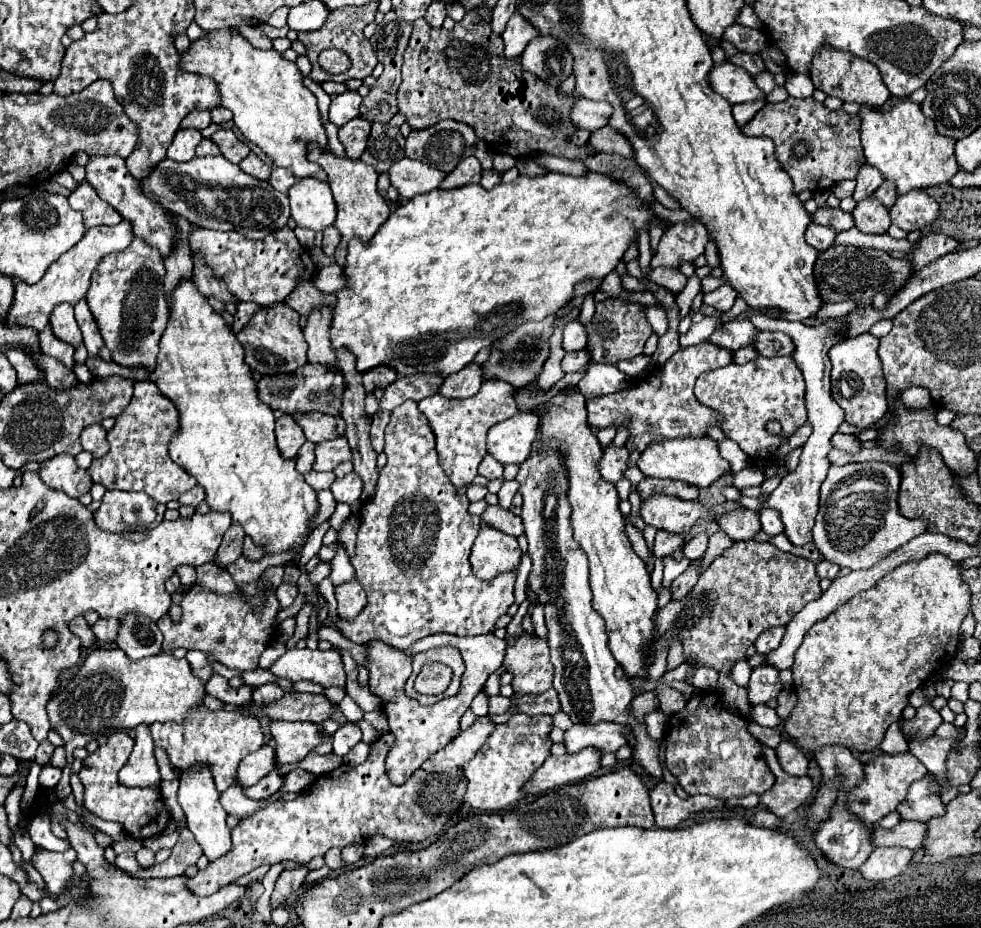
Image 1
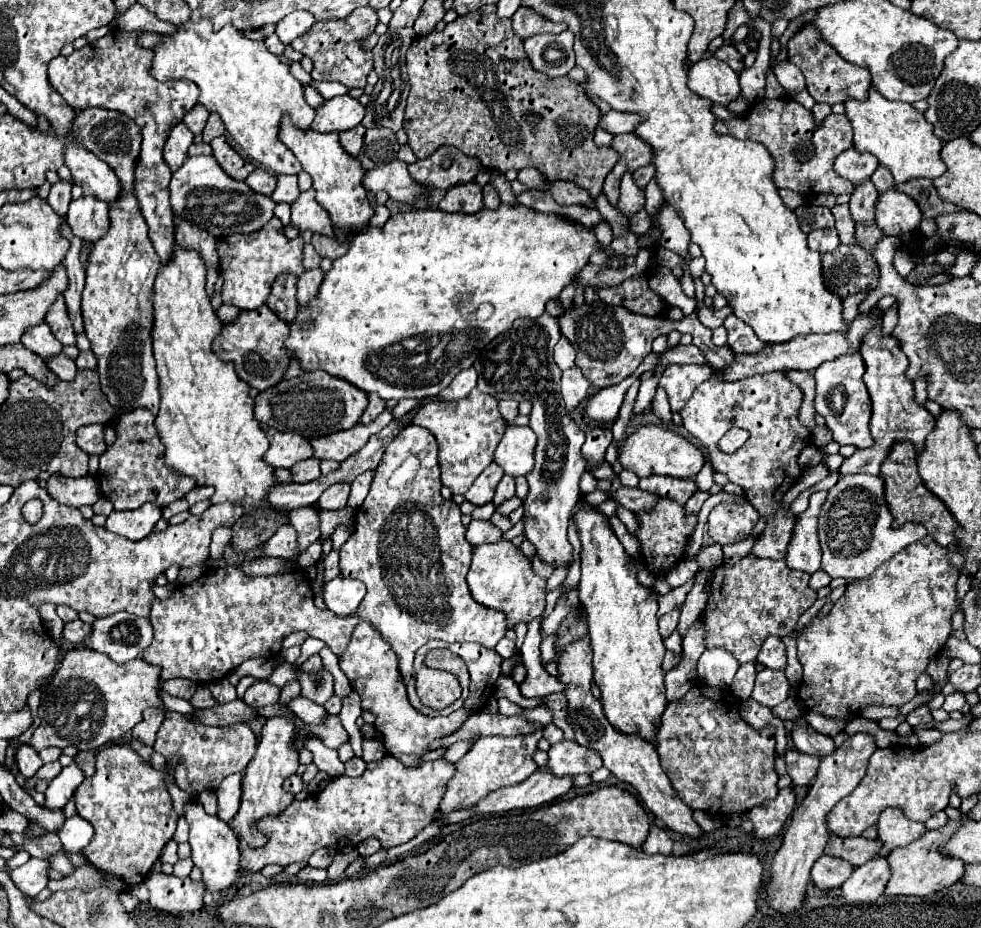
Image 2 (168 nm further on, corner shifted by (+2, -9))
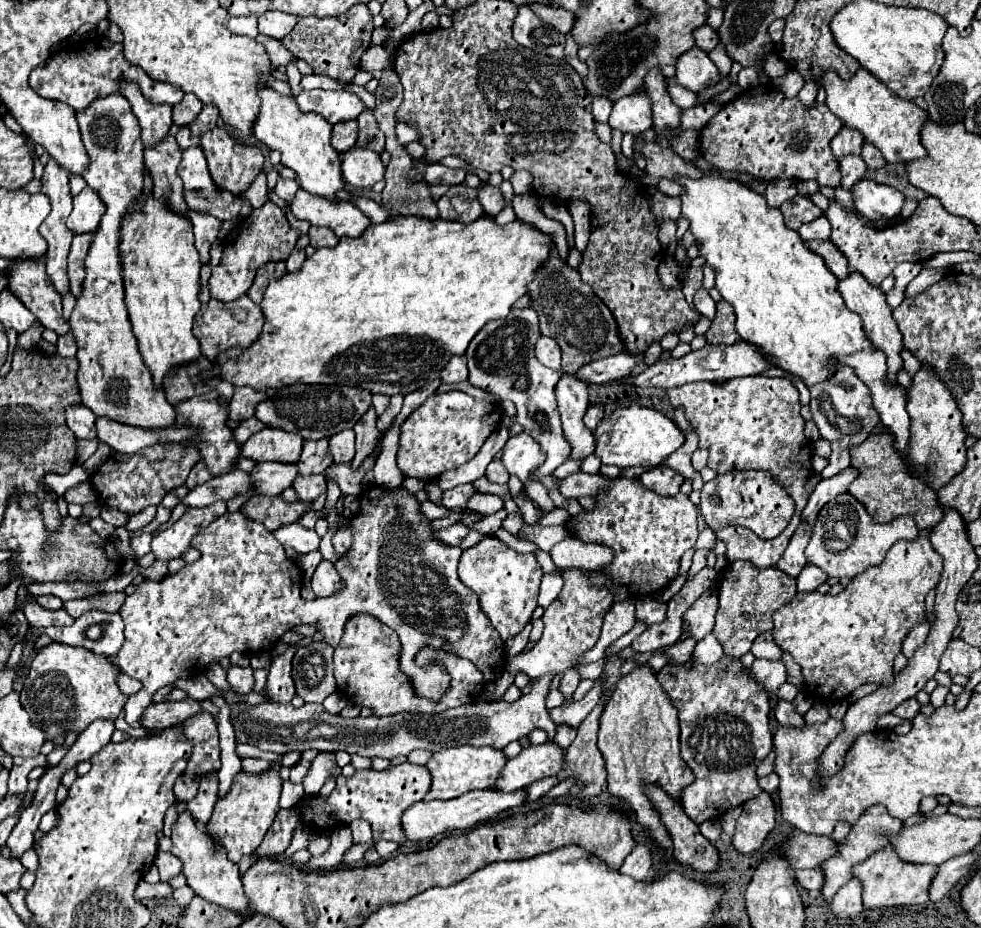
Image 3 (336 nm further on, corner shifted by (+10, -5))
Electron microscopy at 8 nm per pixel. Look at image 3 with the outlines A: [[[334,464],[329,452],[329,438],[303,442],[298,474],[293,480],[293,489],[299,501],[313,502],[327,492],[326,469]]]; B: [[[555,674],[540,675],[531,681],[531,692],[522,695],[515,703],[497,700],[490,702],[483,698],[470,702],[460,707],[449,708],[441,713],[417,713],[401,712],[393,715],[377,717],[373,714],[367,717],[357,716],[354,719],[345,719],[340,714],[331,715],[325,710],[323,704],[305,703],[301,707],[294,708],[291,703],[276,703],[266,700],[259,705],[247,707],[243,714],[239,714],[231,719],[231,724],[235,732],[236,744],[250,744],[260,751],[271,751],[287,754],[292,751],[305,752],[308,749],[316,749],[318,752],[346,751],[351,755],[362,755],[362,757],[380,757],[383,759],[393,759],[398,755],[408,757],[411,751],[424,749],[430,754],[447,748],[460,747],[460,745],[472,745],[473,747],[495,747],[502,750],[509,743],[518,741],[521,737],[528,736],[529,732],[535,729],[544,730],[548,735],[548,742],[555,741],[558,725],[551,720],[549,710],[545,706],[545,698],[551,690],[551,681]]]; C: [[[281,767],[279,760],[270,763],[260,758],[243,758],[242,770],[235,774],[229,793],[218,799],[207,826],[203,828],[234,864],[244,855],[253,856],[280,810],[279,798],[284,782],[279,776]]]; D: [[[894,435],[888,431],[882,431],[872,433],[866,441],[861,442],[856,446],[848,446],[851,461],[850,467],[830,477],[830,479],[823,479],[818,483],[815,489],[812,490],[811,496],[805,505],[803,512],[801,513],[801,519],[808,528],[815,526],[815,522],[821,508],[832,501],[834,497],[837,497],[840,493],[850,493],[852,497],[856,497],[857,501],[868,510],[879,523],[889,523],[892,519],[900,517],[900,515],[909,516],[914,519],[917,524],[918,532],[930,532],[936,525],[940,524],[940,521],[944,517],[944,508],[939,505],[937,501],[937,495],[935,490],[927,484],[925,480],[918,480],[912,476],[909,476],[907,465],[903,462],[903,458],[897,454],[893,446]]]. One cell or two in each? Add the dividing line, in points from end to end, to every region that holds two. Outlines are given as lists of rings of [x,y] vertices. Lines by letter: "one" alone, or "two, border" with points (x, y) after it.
A: two, border (298, 474), (312, 473), (325, 474)
B: one
C: two, border (272, 763), (263, 772), (257, 774), (248, 774), (242, 770)
D: two, border (850, 466), (856, 470), (857, 474), (845, 489), (846, 491)

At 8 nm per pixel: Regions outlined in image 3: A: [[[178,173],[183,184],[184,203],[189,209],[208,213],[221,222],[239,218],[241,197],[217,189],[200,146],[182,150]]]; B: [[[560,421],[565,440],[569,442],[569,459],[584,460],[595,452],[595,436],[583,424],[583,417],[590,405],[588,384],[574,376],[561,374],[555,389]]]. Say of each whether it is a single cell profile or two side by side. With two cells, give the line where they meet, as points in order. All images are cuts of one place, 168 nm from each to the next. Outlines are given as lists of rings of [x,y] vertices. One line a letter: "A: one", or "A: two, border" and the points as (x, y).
A: one
B: one

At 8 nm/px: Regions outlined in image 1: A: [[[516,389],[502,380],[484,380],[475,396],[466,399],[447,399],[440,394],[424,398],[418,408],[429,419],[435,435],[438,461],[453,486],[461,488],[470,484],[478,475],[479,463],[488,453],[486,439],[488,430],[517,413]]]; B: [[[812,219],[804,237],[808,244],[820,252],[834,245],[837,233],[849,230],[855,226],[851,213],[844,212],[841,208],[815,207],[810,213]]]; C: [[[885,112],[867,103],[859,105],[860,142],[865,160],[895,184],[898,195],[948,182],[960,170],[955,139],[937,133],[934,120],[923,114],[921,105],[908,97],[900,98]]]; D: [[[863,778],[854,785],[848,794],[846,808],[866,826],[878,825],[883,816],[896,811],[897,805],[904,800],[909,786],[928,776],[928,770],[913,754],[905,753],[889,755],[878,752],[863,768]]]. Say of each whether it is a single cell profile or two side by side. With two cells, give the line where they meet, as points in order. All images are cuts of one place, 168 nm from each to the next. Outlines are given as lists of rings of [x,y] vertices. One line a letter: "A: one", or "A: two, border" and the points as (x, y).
A: one
B: two, border (812, 221), (822, 225), (830, 225), (837, 232)
C: one
D: one

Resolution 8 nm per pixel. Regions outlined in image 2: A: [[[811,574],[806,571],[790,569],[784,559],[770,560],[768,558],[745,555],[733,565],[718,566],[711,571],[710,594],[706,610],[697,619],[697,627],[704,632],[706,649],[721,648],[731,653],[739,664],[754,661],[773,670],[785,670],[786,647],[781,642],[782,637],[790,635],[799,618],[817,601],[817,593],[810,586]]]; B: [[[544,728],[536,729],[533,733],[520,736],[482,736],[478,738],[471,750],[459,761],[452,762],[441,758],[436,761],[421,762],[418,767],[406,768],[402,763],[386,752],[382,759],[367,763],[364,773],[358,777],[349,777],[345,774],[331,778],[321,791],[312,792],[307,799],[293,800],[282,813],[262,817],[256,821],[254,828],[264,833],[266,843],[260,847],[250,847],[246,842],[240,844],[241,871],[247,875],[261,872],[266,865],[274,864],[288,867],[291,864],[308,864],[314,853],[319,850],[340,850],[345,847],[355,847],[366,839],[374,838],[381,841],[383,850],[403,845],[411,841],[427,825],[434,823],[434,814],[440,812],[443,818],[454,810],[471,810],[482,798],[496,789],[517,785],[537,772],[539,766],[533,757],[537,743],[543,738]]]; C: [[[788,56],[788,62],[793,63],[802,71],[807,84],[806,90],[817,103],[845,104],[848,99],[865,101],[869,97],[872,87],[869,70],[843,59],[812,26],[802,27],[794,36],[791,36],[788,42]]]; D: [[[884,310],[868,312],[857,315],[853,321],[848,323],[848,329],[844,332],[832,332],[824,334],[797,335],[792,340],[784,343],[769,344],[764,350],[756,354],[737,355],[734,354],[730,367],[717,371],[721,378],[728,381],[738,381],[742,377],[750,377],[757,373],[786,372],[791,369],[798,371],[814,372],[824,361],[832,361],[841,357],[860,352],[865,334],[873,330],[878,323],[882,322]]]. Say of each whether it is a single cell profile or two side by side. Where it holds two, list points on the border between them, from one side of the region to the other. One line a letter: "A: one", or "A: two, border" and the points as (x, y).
A: two, border (780, 638), (770, 635), (760, 645), (755, 658), (756, 661)
B: two, border (455, 762), (454, 772), (445, 785), (444, 795), (438, 803), (439, 810)
C: one
D: one

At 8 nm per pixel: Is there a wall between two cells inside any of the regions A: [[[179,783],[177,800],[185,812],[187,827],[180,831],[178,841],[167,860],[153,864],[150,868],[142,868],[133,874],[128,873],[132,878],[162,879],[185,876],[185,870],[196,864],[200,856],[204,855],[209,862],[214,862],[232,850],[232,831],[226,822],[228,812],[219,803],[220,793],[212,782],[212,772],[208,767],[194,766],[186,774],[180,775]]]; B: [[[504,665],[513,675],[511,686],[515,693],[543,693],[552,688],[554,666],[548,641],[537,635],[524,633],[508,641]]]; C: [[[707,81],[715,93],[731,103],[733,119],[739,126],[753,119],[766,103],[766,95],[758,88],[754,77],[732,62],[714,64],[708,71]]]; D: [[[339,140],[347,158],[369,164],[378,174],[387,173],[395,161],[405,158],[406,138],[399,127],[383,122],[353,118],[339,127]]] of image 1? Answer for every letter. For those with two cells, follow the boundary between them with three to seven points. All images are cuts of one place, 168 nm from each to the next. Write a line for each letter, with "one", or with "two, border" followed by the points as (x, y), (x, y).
A: two, border (186, 828), (194, 836), (203, 854)
B: one
C: two, border (764, 99), (757, 98), (732, 105)
D: two, border (372, 122), (366, 141), (360, 159)

